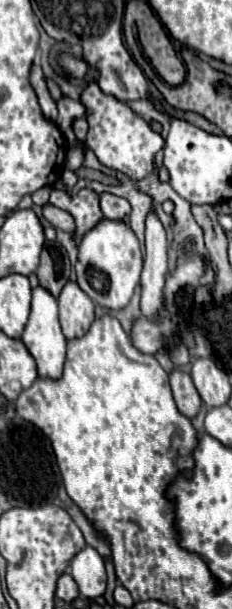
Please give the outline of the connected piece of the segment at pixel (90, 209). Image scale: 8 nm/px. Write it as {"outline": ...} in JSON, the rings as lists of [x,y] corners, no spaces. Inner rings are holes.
{"outline":[[[85,187],[77,195],[67,195],[65,191],[53,189],[49,203],[73,213],[75,225],[77,225],[77,231],[75,231],[77,237],[81,237],[85,229],[91,229],[93,225],[97,225],[97,221],[103,219],[101,207],[97,205],[97,193],[91,191],[89,187]]]}

